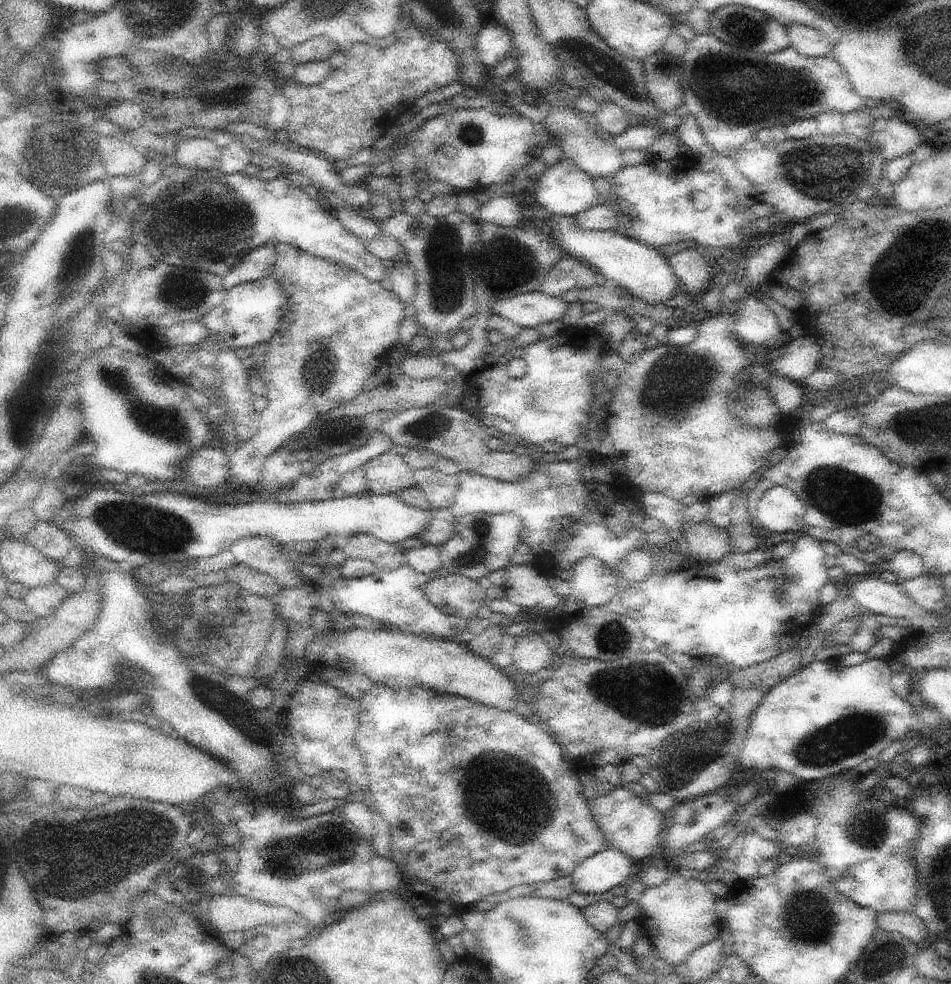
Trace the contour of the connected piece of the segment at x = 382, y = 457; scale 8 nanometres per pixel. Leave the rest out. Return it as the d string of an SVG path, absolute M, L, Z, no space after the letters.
M397 445L376 455L363 466L368 490L374 495L396 495L415 485L413 470L406 464L404 453Z

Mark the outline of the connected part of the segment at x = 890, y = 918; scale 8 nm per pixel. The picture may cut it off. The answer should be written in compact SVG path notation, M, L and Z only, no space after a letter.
M892 911L877 914L877 925L888 932L898 931L911 940L919 949L931 942L928 929L915 912Z

